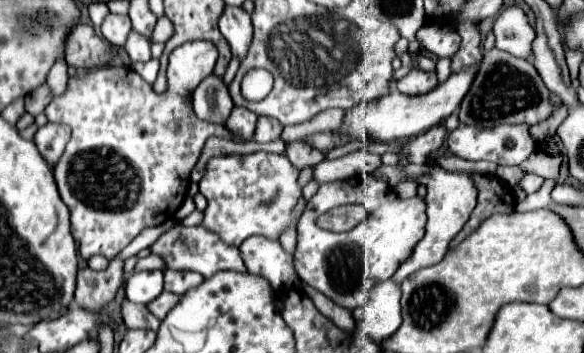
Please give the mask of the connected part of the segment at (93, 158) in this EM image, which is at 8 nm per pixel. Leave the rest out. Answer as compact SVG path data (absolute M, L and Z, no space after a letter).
M189 41L177 47L169 55L169 89L163 95L155 95L151 85L145 83L135 71L107 65L71 77L65 93L53 97L47 105L45 115L49 121L59 121L71 127L71 141L67 143L61 159L55 163L53 173L59 195L71 211L71 233L75 241L79 241L79 253L83 259L97 253L111 259L145 227L155 227L167 219L173 219L175 211L187 197L189 173L199 159L205 139L211 135L229 137L225 125L199 121L187 101L197 83L213 73L217 55L217 47L211 41Z

